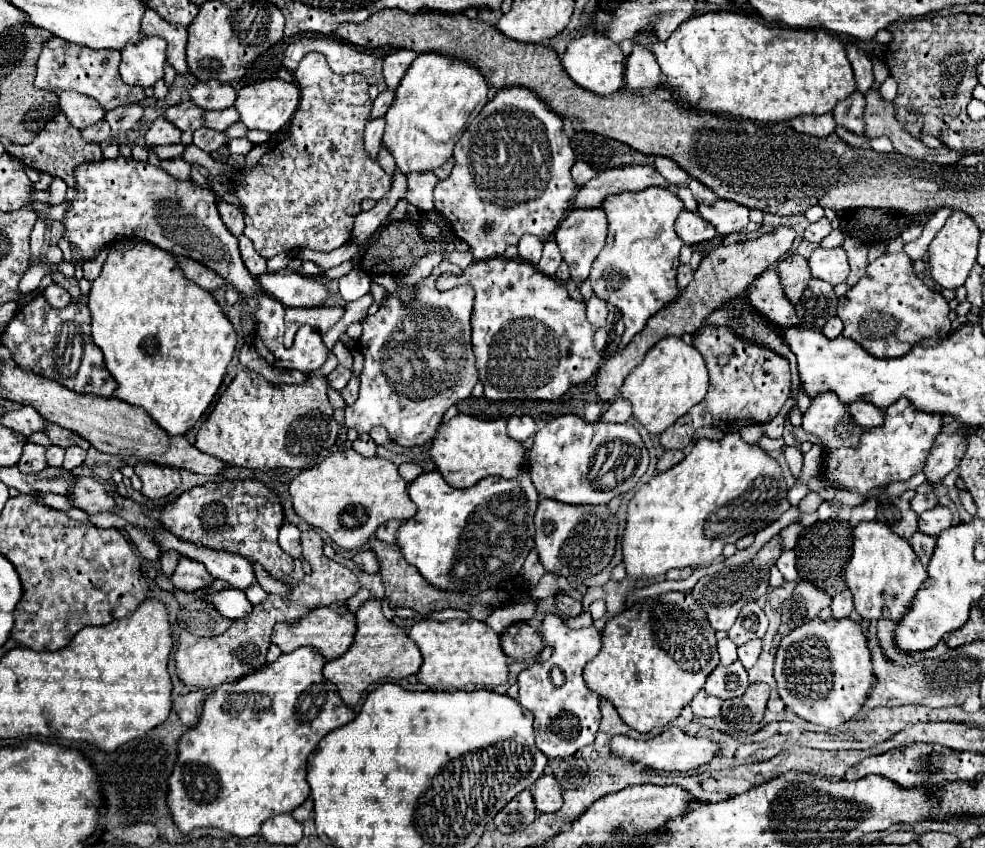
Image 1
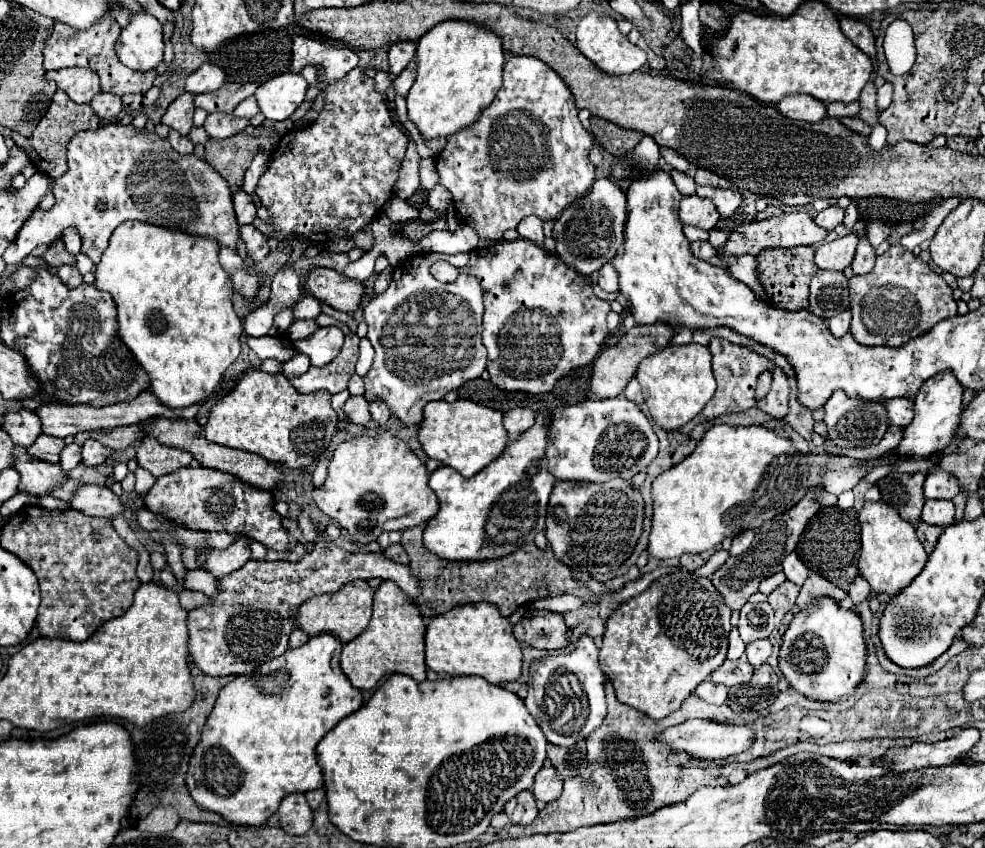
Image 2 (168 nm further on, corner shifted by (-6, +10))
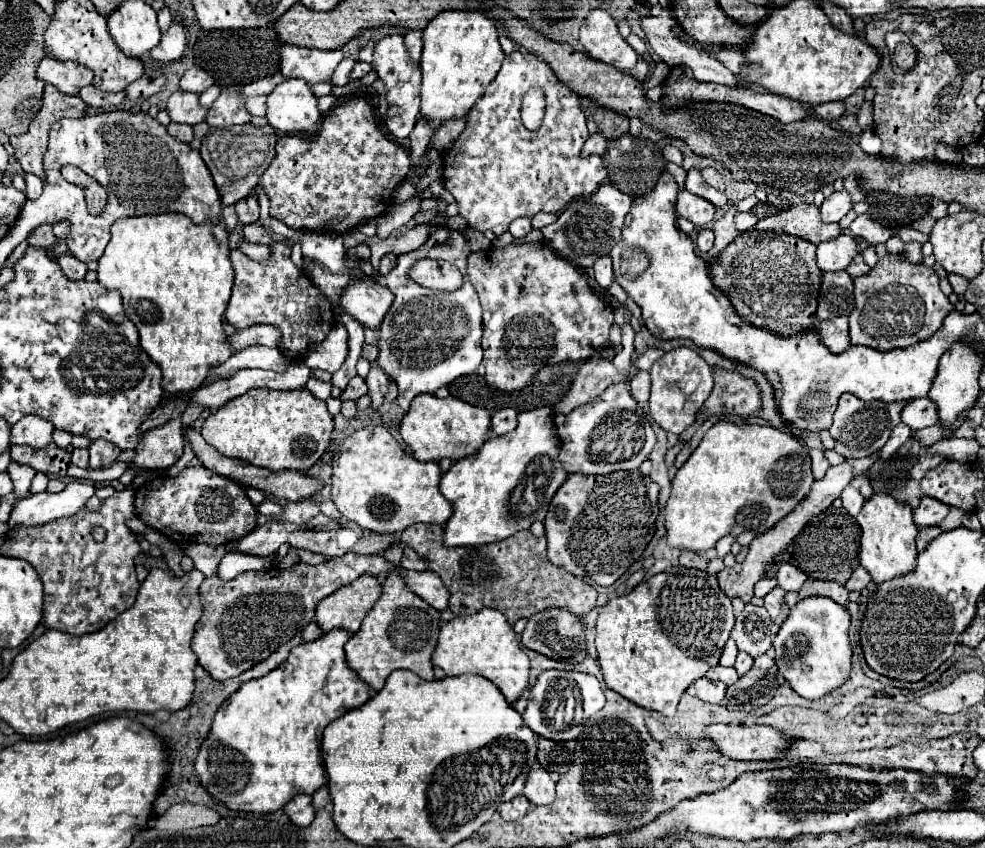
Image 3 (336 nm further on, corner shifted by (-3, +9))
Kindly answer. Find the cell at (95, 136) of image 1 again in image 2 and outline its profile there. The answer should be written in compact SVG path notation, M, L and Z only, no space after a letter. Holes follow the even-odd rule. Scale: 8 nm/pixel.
M99 92L99 96L95 96L95 100L91 100L91 108L95 110L95 114L99 118L107 118L107 120L117 118L119 112L123 110L121 98L115 94L105 94L105 92Z

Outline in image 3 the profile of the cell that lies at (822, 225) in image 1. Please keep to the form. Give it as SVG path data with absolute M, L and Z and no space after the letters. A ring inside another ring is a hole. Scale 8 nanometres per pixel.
M846 191L834 193L832 197L824 199L822 207L820 207L820 217L826 223L838 223L848 211L852 209L852 199Z

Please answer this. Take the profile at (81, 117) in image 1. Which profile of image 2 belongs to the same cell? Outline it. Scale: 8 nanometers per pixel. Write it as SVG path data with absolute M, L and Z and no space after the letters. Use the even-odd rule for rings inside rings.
M61 68L45 72L47 80L53 80L73 102L89 104L95 94L101 92L99 76L91 68Z

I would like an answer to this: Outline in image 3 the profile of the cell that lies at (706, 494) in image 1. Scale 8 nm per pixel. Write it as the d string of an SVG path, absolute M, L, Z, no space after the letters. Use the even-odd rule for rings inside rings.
M720 421L706 431L696 451L672 479L672 493L666 501L664 519L666 543L672 549L688 549L698 553L714 547L718 539L734 531L736 535L744 531L760 535L778 519L788 515L806 497L812 481L814 477L810 471L808 449L796 437L768 425L734 425Z

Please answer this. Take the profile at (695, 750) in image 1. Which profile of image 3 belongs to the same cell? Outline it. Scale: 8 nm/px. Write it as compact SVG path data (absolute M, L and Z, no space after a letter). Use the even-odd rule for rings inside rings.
M708 725L706 739L730 759L778 759L788 747L780 731L766 725Z

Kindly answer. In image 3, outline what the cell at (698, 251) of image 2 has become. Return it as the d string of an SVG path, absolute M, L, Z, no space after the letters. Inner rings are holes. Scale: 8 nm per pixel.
M702 227L698 233L696 233L696 247L698 247L698 251L700 253L708 253L710 251L710 247L712 247L712 243L714 243L714 233L712 233L712 229L708 229L708 227Z

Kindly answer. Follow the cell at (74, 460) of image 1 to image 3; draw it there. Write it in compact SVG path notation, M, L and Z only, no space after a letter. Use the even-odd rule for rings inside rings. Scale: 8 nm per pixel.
M90 441L88 451L90 451L90 469L110 467L120 455L120 449L110 441Z

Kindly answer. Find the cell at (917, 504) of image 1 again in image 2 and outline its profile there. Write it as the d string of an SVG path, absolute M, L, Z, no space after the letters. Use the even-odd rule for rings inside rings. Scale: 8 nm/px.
M947 470L929 472L923 490L925 490L925 498L939 498L939 500L951 500L959 492L963 492L955 474L947 472Z

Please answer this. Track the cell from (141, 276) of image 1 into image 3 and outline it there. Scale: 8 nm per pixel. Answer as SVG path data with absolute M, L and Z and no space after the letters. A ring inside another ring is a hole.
M178 213L126 217L112 225L112 239L98 261L98 283L106 289L116 289L122 295L124 311L132 319L140 335L140 347L162 369L162 389L166 393L196 391L208 371L224 363L232 355L230 337L224 331L224 311L228 307L234 269L228 259L228 233L224 223L196 225Z

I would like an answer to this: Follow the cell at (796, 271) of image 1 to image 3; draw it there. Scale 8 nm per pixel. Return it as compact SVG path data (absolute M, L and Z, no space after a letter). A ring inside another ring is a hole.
M746 231L710 263L710 271L714 273L716 285L726 289L734 309L744 321L766 327L778 335L788 335L814 325L822 275L814 251L814 243L792 235Z

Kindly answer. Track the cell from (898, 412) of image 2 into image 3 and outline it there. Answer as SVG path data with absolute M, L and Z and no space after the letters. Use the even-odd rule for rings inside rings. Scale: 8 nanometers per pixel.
M926 397L924 399L912 399L902 409L900 421L904 425L908 425L912 431L924 429L928 425L936 425L936 407Z

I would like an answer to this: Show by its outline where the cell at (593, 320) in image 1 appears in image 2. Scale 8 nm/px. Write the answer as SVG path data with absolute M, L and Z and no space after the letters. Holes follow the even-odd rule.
M605 264L601 270L599 270L599 280L597 284L605 290L605 292L619 292L619 282L617 282L617 272L611 264Z

